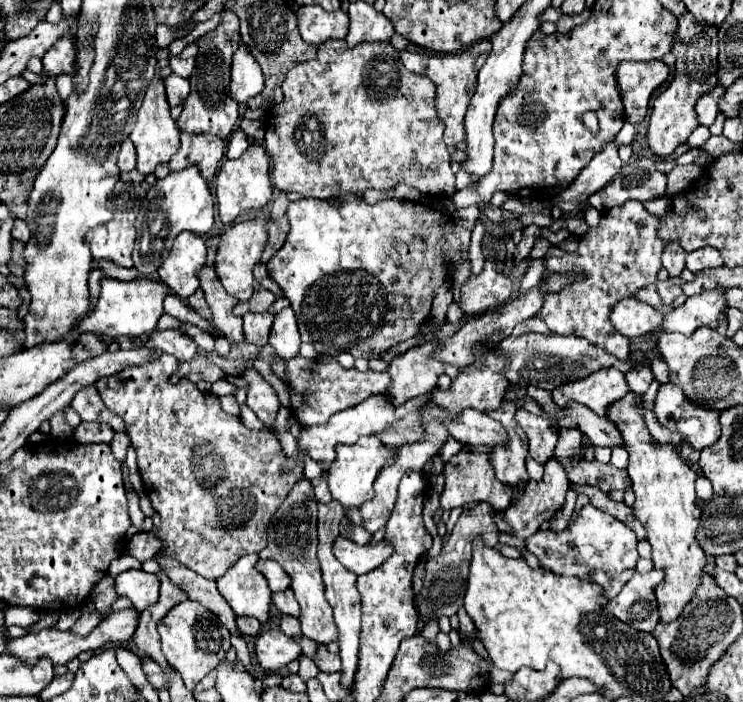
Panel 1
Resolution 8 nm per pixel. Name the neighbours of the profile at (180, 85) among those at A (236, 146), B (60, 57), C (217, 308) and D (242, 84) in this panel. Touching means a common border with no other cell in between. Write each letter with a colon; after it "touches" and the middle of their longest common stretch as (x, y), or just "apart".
A: apart
B: apart
C: apart
D: apart

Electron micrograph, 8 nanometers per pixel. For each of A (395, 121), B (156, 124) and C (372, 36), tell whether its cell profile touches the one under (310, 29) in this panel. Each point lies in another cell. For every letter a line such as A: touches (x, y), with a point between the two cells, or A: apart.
A: touches (330, 39)
B: apart
C: touches (347, 24)

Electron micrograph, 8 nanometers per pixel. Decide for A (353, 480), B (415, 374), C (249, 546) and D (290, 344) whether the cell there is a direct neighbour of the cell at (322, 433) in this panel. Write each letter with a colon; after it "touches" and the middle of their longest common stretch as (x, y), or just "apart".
A: touches (347, 443)
B: touches (389, 400)
C: touches (292, 469)
D: apart

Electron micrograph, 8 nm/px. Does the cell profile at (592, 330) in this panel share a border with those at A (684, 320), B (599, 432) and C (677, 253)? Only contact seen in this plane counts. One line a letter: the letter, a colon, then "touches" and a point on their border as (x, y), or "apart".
A: apart
B: apart
C: touches (661, 255)

